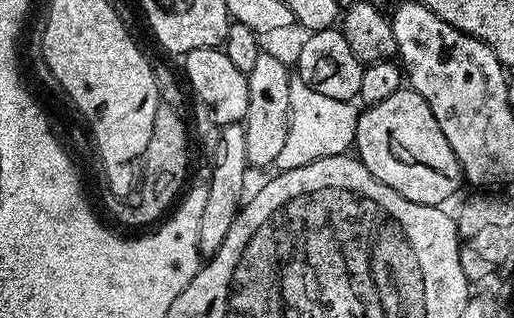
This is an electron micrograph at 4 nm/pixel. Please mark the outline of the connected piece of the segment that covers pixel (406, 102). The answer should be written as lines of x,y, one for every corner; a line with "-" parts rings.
402,88
394,92
394,96
386,96
386,100
361,109
360,119
356,121
354,154
370,172
370,176
394,188
394,192
406,196
406,200
414,200
414,204
443,207
444,201
454,197
456,189
464,182
458,156
454,156
454,148
450,148
442,128
438,128
438,120
434,120
430,104
426,104
426,100
422,100
422,96
410,88

